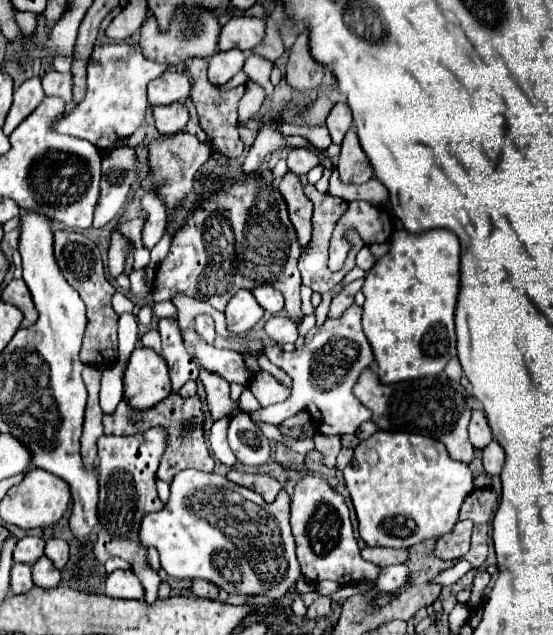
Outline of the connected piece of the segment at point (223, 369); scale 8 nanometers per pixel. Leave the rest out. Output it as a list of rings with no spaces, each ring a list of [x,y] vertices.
[[[192,329],[184,331],[184,343],[188,349],[194,351],[194,357],[200,361],[202,367],[218,373],[228,383],[248,383],[248,375],[244,371],[244,355],[228,349],[216,349],[214,345],[208,345],[202,341]]]

